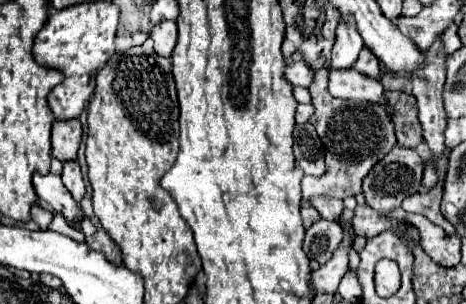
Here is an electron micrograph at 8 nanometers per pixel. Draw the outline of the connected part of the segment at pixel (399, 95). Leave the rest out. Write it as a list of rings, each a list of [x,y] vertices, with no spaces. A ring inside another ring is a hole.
[[[389,91],[391,105],[395,105],[395,133],[401,147],[417,147],[423,141],[423,129],[417,119],[417,99],[411,93]]]

